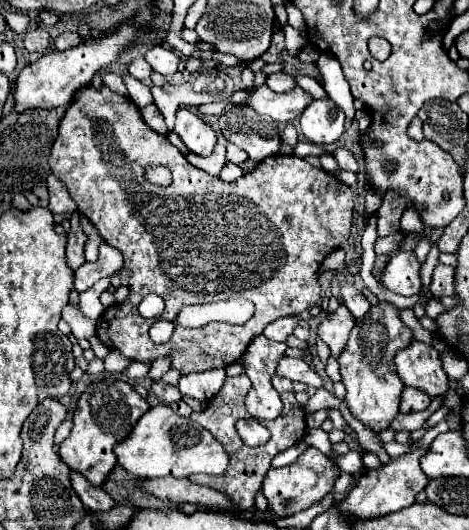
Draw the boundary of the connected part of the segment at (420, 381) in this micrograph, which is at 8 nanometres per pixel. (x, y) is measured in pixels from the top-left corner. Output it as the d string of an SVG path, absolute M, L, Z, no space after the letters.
M411 342L395 354L397 374L405 386L423 390L431 398L443 396L449 388L447 374L441 366L439 352L423 342Z

